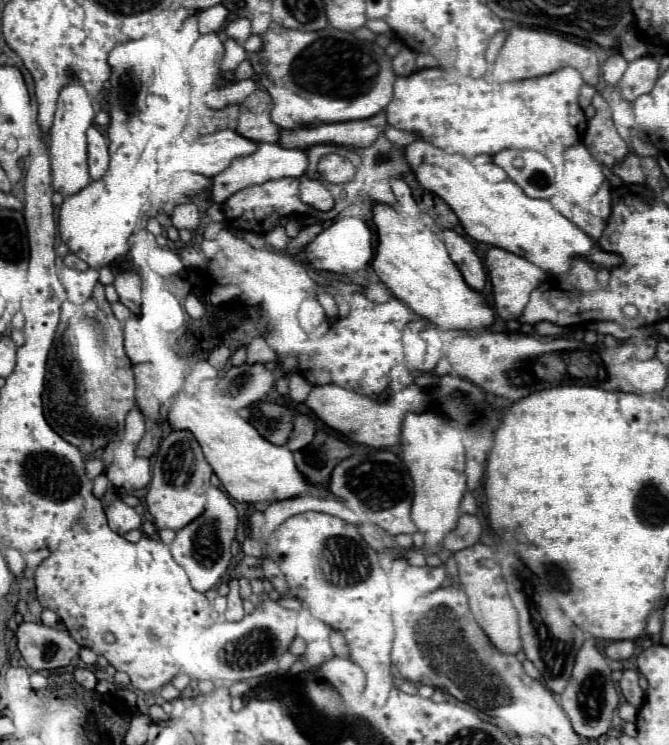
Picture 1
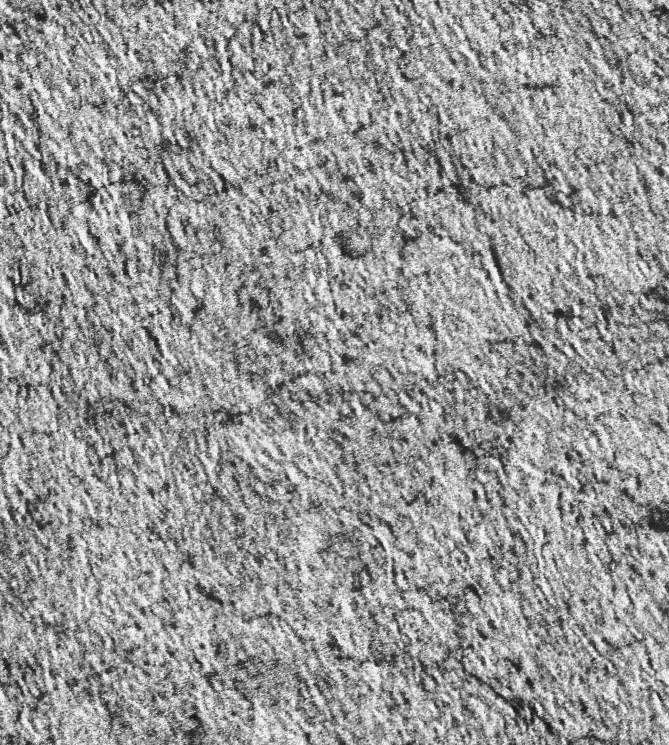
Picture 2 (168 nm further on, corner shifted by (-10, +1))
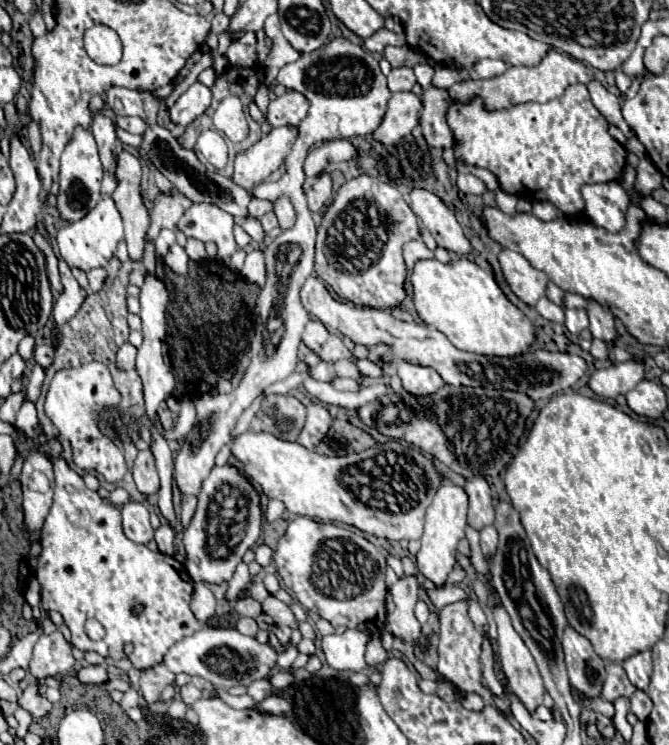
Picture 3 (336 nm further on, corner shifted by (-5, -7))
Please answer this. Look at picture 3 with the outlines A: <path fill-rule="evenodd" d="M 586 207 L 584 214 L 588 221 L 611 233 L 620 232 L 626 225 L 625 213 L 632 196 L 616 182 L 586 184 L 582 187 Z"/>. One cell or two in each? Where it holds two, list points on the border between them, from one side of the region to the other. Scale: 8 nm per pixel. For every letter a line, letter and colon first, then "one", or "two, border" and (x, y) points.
A: one

